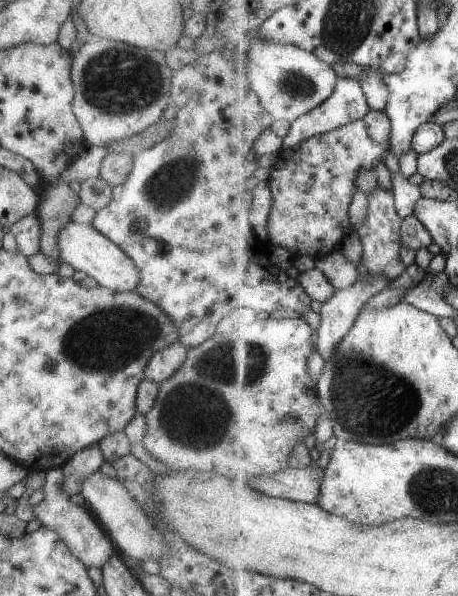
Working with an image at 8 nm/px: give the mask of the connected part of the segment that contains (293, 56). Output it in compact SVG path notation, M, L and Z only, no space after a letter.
M264 41L264 43L254 43L249 53L252 55L247 56L247 68L251 71L249 75L253 88L258 92L264 107L267 107L268 111L271 111L278 120L285 119L295 122L299 117L314 111L327 102L339 86L341 77L333 65L300 46Z

